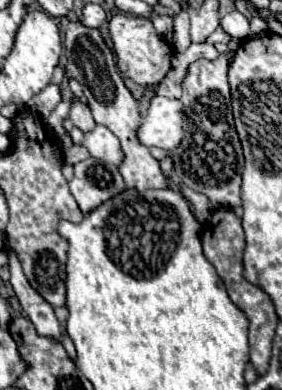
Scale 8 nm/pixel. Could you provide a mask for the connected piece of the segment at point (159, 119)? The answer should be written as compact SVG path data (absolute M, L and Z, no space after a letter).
M154 96L148 108L148 114L142 116L142 124L136 130L136 138L140 144L152 148L164 148L164 150L174 150L178 142L182 140L182 102L180 100L170 100L170 98L158 98Z

